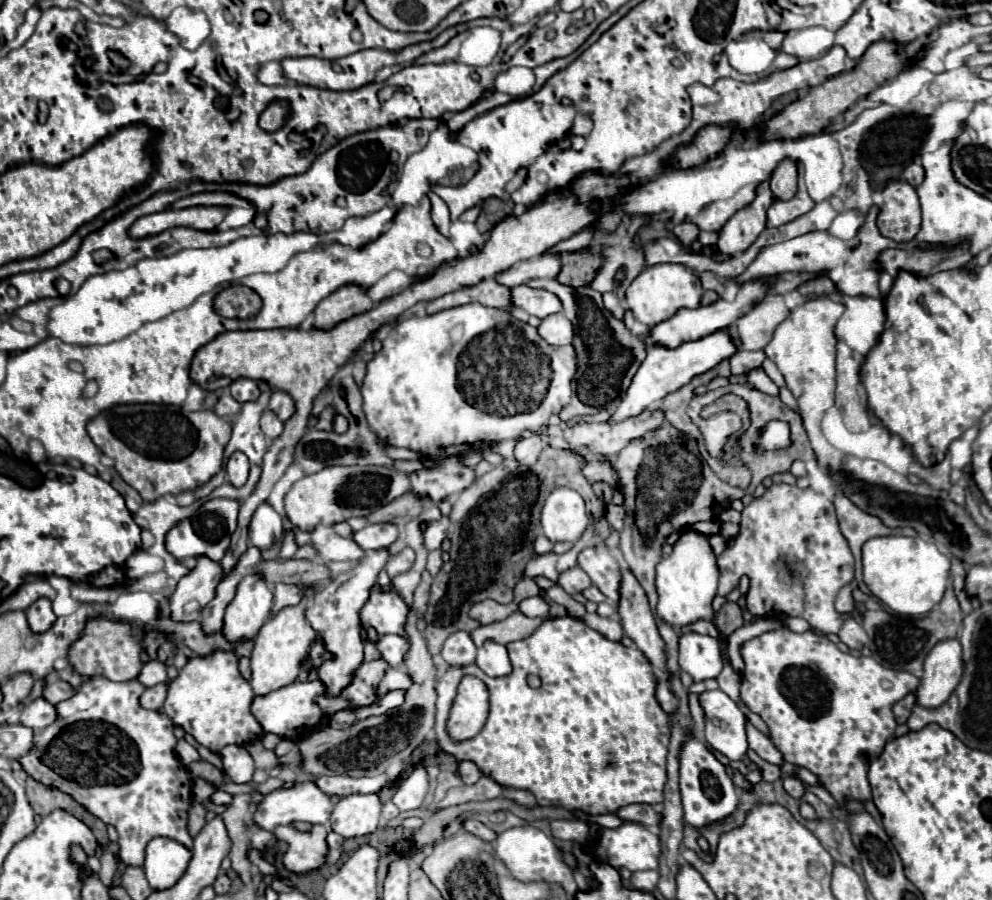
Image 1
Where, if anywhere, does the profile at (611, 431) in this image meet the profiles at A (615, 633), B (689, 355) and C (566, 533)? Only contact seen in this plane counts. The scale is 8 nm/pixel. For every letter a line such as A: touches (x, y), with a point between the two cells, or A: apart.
A: apart
B: touches (633, 416)
C: apart

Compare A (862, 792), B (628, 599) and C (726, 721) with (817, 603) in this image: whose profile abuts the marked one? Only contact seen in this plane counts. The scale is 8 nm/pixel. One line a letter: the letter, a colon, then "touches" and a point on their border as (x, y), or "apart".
A: touches (818, 632)
B: apart
C: apart

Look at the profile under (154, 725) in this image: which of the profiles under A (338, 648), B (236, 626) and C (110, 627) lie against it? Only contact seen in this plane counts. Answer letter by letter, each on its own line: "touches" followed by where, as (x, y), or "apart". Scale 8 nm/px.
A: apart
B: apart
C: touches (112, 679)

